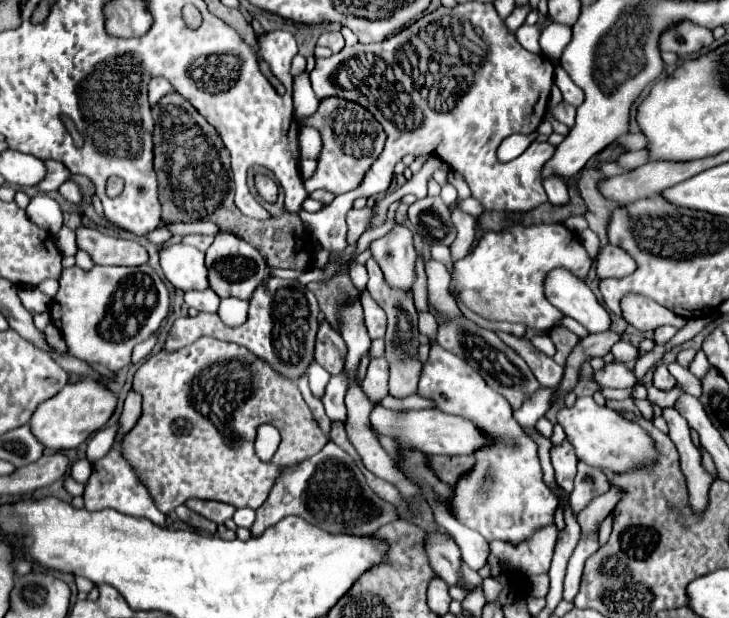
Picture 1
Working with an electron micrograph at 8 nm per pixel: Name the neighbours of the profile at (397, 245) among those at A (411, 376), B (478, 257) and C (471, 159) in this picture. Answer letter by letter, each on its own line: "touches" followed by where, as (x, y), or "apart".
A: touches (384, 278)
B: apart
C: apart

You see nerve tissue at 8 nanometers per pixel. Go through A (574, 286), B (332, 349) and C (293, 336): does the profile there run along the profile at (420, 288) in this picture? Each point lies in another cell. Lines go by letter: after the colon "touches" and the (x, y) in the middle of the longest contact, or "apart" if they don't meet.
A: apart
B: apart
C: apart

